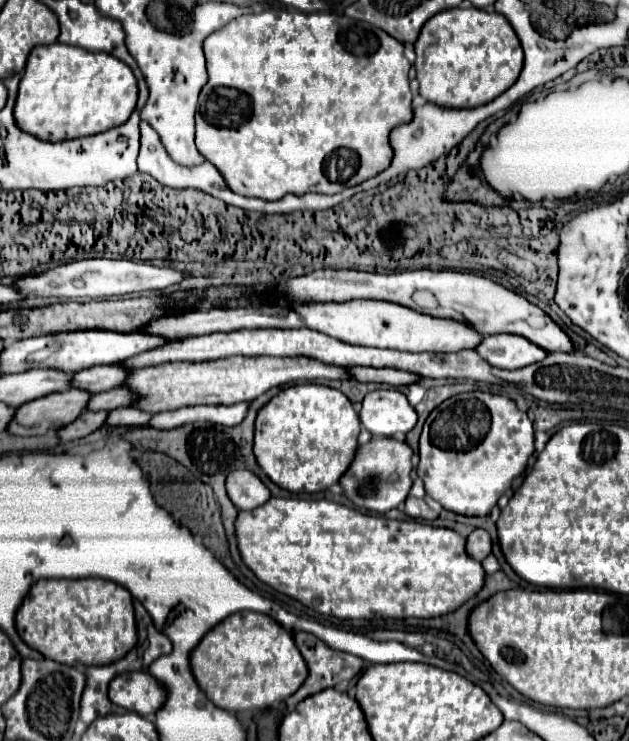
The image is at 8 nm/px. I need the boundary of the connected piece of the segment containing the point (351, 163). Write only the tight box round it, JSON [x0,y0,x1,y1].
[197,9,413,201]

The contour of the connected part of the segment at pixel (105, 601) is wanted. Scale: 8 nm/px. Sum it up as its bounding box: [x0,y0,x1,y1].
[17,579,137,665]

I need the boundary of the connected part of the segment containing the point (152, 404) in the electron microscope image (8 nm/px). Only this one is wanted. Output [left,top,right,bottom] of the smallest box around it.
[125,355,351,413]

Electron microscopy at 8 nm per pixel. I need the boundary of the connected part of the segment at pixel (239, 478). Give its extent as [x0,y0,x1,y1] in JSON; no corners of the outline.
[227,471,271,511]

